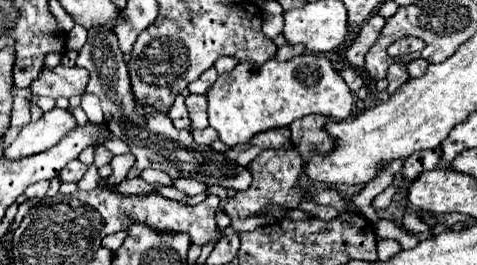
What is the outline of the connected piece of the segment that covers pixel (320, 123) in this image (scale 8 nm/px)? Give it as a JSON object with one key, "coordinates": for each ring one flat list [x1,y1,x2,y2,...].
{"coordinates":[[306,116,306,118,296,120,294,124,290,124,292,142,298,144,296,148,302,152,302,156,308,156,310,150,328,152,332,148,330,136,324,132,326,122,330,122,330,118]]}

